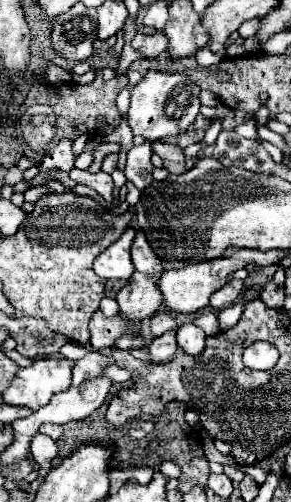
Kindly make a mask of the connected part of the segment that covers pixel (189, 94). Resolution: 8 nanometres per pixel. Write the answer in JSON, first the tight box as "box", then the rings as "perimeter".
{"box":[128,70,200,142],"perimeter":[[[148,70],[146,76],[130,88],[128,124],[134,134],[140,134],[148,142],[162,140],[166,136],[178,136],[188,130],[200,110],[200,86],[186,74],[166,74]]]}

